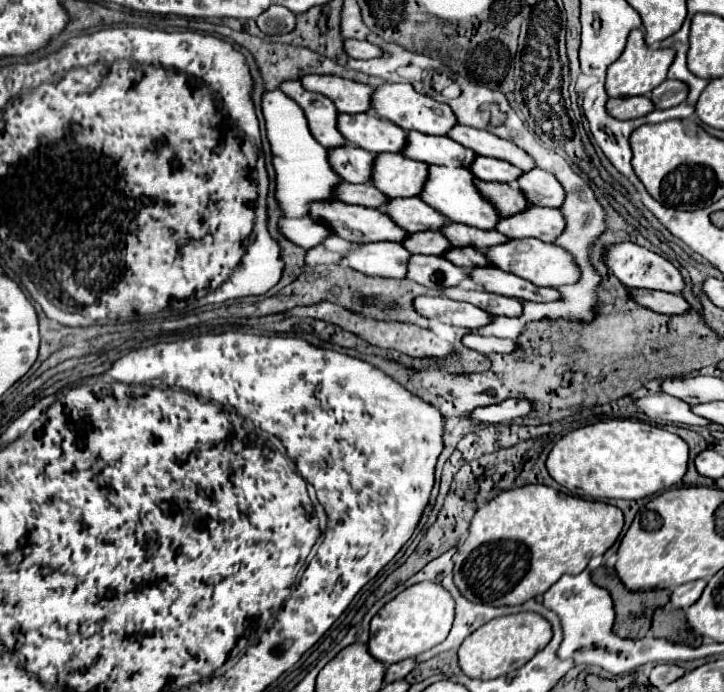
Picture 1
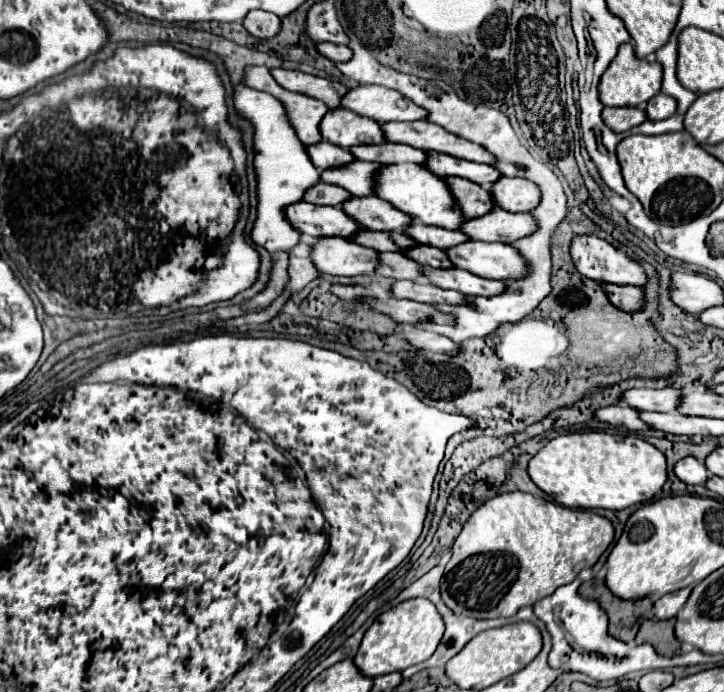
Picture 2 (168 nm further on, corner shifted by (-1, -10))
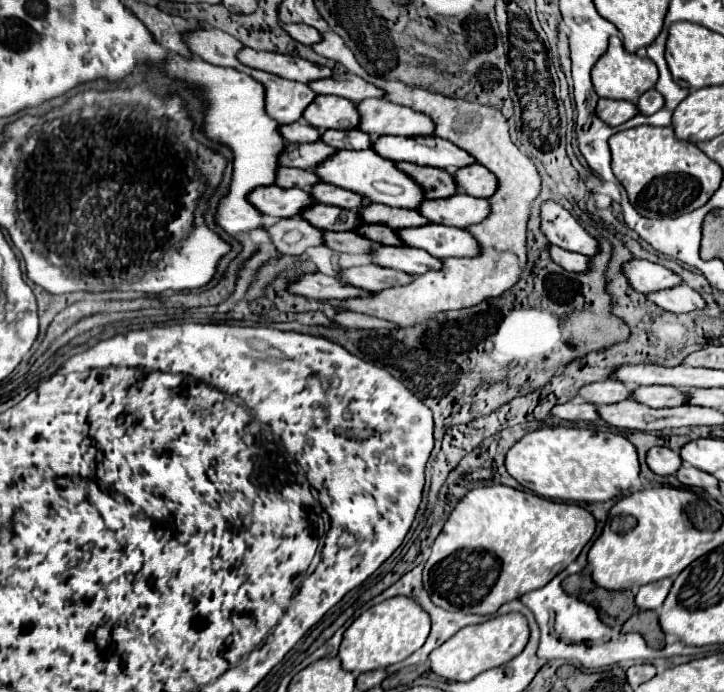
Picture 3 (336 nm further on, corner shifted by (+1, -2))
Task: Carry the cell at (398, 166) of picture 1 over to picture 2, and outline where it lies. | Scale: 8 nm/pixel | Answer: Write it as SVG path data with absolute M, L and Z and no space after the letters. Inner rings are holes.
M356 160L356 162L350 162L350 166L338 166L338 170L322 170L320 180L342 186L354 196L372 196L376 170L378 170L376 162Z

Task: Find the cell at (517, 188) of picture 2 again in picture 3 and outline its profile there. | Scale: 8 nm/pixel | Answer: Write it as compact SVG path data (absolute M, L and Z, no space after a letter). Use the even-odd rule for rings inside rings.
M474 164L466 170L458 170L454 176L458 178L460 186L466 186L460 190L464 190L466 194L476 196L476 198L490 198L498 190L496 176L482 164Z

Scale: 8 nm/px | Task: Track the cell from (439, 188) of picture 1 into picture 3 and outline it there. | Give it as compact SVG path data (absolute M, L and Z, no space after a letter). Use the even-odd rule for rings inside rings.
M342 150L340 154L336 154L336 158L330 158L328 162L324 162L324 166L320 166L320 170L314 170L314 172L320 174L322 182L328 182L328 184L342 186L346 190L358 192L358 194L366 196L370 202L378 202L378 204L386 204L386 206L394 206L394 208L418 210L422 206L422 202L426 200L424 188L416 180L412 180L408 174L398 170L394 162L390 162L388 158L382 158L374 150L360 150L360 152L356 152L356 150ZM376 182L386 182L386 184L400 186L404 192L398 194L398 196L378 192L376 190Z

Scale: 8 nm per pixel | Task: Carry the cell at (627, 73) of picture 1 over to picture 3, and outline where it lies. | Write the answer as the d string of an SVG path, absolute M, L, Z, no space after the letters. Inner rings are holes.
M618 36L610 38L610 46L606 54L594 64L592 68L592 84L600 98L612 100L630 100L636 102L646 90L650 90L658 80L658 68L650 58L640 58L636 54L630 54L624 50ZM638 94L638 96L634 96Z

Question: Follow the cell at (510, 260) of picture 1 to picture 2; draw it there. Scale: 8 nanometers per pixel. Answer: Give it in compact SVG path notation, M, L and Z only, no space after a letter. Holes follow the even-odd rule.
M468 240L446 248L446 256L450 258L452 266L492 280L520 278L528 270L528 264L518 250L504 242Z

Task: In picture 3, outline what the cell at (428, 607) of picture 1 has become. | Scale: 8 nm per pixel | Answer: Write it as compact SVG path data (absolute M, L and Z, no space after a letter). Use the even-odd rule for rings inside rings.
M396 596L396 598L384 600L382 604L368 608L366 612L362 612L360 618L352 622L352 626L344 632L338 658L342 660L344 670L352 674L386 668L390 664L406 660L410 654L422 648L428 634L430 634L430 616L420 606L420 602L414 598Z

